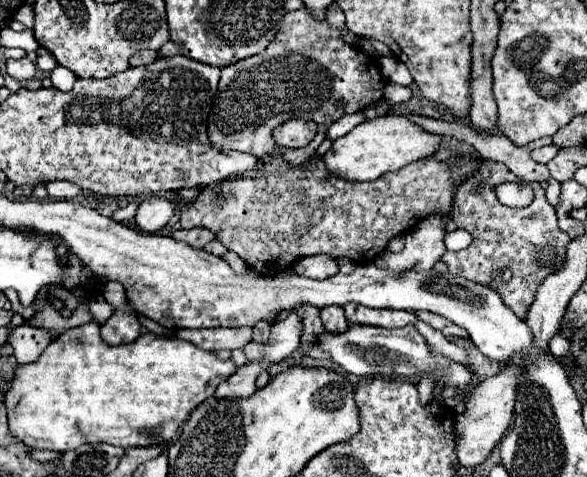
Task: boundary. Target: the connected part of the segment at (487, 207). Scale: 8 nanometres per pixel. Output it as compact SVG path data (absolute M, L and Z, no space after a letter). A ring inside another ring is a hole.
M487 160L481 164L481 170L475 174L475 178L469 178L461 184L455 196L451 218L457 224L457 228L467 230L473 236L471 246L459 252L445 252L443 262L447 264L447 270L453 276L461 276L467 280L475 280L481 284L491 284L497 292L501 292L505 304L517 312L521 320L527 318L527 308L531 306L531 300L535 298L535 292L539 284L555 270L563 266L565 260L565 246L571 242L571 238L561 232L557 226L555 208L547 202L545 190L539 182L531 182L529 186L535 192L535 200L527 208L507 208L495 198L495 184L499 182L519 182L517 176L499 162ZM507 268L511 270L513 278L509 282L503 282L495 278L495 272Z

